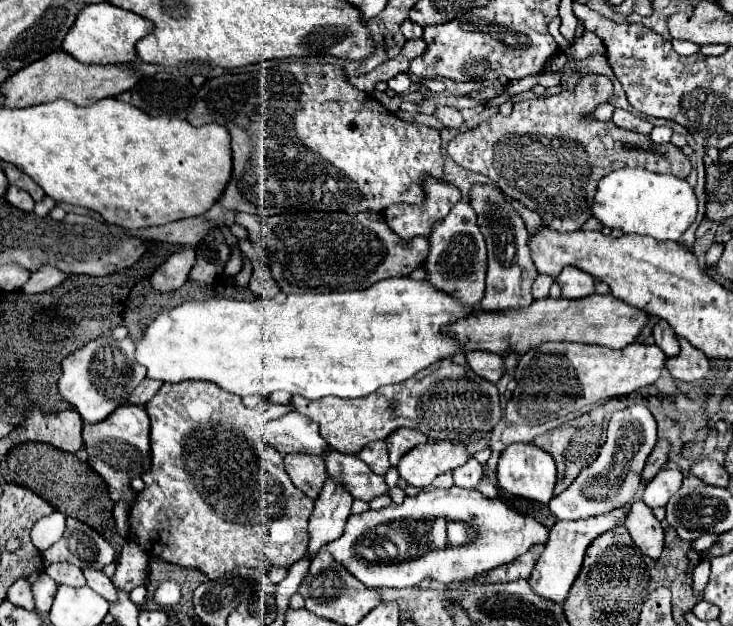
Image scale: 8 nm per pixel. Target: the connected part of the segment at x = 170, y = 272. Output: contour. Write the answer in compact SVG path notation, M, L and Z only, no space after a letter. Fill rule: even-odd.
M184 247L180 253L174 253L164 265L156 269L156 273L150 277L150 285L158 291L176 291L186 283L194 263L196 263L194 249Z

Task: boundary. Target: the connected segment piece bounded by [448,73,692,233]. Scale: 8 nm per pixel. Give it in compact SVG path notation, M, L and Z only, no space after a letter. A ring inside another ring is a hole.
M590 73L578 81L574 91L518 99L508 117L494 115L480 123L480 127L460 133L450 141L448 153L464 169L486 175L506 195L536 211L550 229L560 233L578 231L592 217L598 181L614 169L642 167L652 173L672 173L682 179L692 171L690 159L672 143L654 145L648 135L620 129L612 121L584 119L594 113L600 103L610 101L612 93L612 81L606 75ZM624 143L632 143L640 147L640 151L626 151ZM646 149L666 155L658 157Z

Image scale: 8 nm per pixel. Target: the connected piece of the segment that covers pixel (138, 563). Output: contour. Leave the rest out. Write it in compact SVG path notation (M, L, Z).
M130 541L124 543L116 565L116 573L112 575L114 587L130 593L134 587L144 585L146 567L148 567L148 555L138 545Z

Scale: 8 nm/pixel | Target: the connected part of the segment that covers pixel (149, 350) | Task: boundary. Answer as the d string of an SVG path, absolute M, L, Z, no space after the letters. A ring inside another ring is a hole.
M392 277L368 289L344 293L278 293L272 299L258 297L254 301L190 301L156 315L144 337L136 341L136 363L148 369L150 379L164 383L204 379L240 397L268 397L278 389L308 399L320 399L326 395L366 397L382 385L394 385L410 379L432 363L462 351L464 343L442 333L442 327L468 317L472 311L474 309L462 305L454 295L436 289L428 281L414 281L410 277Z

